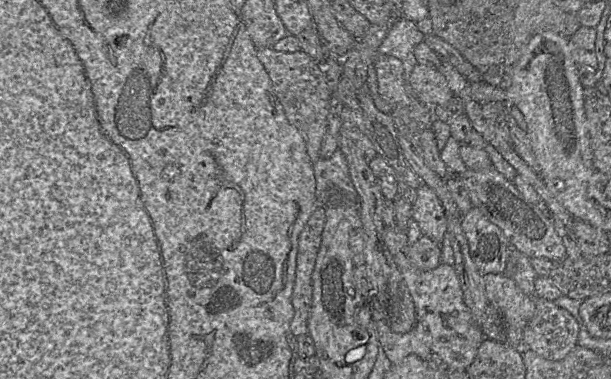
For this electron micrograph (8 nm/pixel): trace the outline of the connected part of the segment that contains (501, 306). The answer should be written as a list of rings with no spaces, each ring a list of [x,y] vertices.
[[[501,274],[482,275],[489,303],[502,313],[506,343],[515,348],[523,348],[523,332],[535,313],[535,296],[525,295],[516,283]]]

